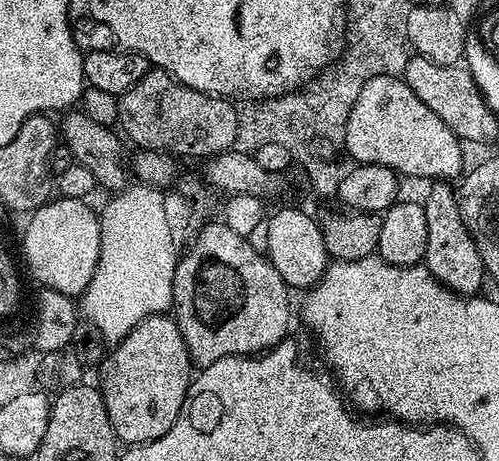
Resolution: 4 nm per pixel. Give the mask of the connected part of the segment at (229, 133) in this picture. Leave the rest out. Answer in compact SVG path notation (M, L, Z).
M150 67L147 74L143 74L143 78L139 78L139 82L135 82L135 86L131 86L131 90L124 92L119 97L117 105L119 106L119 114L117 115L117 124L120 131L127 137L129 135L128 143L136 146L141 150L148 150L150 152L168 152L174 158L182 158L181 156L201 156L200 158L212 158L218 156L220 152L230 151L237 142L237 109L224 96L209 96L206 92L199 90L191 90L191 86L183 86L183 82L179 82L171 74L167 74L162 68Z

